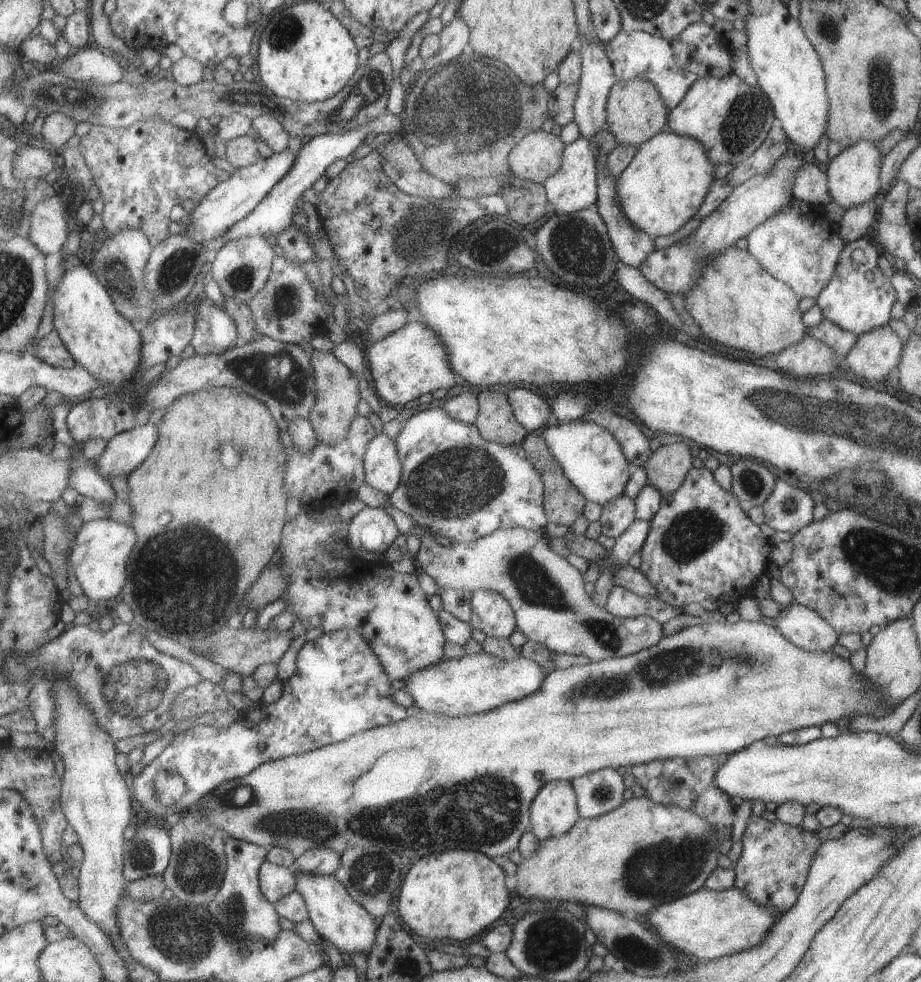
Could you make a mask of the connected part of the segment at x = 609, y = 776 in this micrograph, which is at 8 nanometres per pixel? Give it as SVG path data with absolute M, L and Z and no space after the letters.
M608 767L599 771L594 771L573 780L576 790L579 793L579 807L581 816L585 819L599 817L600 815L614 811L622 804L624 794L624 782L622 776L612 767Z

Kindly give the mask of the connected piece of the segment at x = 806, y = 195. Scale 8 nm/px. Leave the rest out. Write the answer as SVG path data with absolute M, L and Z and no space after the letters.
M810 158L797 174L794 183L793 196L813 205L827 205L833 200L828 188L826 170L818 166L818 162Z

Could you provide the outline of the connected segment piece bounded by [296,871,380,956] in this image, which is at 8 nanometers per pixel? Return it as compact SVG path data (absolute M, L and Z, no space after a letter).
M298 871L298 888L306 898L310 919L322 938L330 940L340 951L347 952L352 956L356 952L365 952L368 956L376 946L379 928L374 920L376 917L357 901L348 887L336 876L321 875Z

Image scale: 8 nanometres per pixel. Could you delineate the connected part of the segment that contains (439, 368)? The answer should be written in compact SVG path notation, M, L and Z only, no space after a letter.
M414 321L392 336L368 345L368 363L379 395L390 405L408 404L428 392L454 388L458 373L444 337L424 321Z

